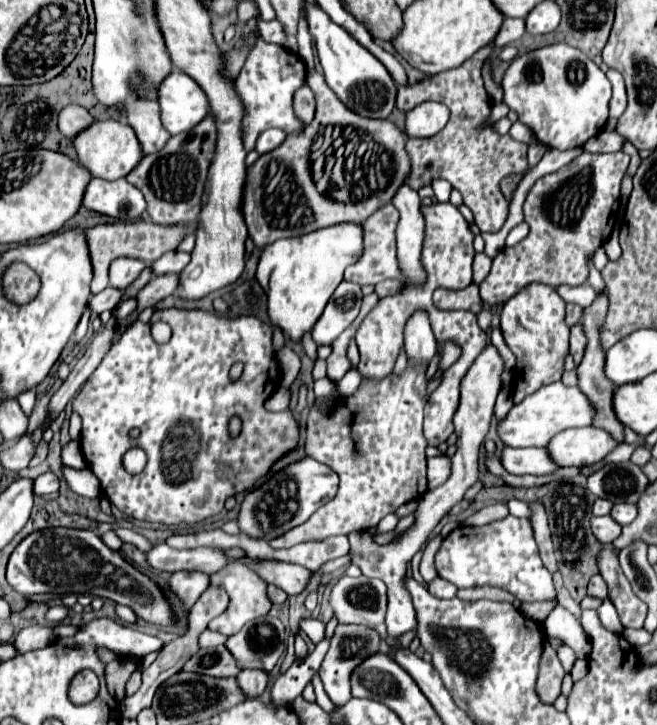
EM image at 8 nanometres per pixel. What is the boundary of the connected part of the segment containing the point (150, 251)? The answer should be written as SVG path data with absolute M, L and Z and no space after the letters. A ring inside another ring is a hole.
M138 221L138 223L114 223L114 225L96 225L92 229L84 231L84 239L90 253L90 263L94 271L94 279L90 283L92 293L100 293L108 287L108 265L118 257L132 257L140 259L144 263L154 263L158 257L162 257L168 251L174 251L176 245L194 231L194 223L182 231L182 227L158 227L156 223Z

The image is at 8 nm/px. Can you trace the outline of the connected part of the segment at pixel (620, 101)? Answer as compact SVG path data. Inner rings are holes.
M608 69L606 77L612 83L612 99L610 99L610 117L618 119L622 115L622 111L626 109L626 89L624 89L624 79L618 71Z

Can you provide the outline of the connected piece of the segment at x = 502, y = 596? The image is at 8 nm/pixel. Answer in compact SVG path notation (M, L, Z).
M474 587L474 589L460 589L458 591L460 599L466 601L478 601L478 599L492 599L492 601L508 601L514 603L514 595L510 595L508 591L496 589L496 587Z

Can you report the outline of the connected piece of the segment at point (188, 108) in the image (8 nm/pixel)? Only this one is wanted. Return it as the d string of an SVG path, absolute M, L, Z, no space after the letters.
M174 69L158 89L162 125L172 133L184 133L204 121L210 113L210 101L200 85L186 73Z

